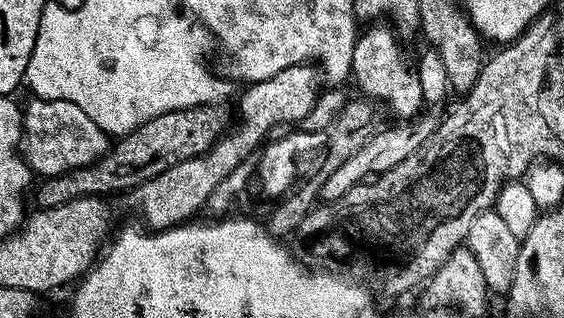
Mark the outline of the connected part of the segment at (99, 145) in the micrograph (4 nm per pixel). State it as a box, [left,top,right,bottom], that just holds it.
[22,98,109,176]

